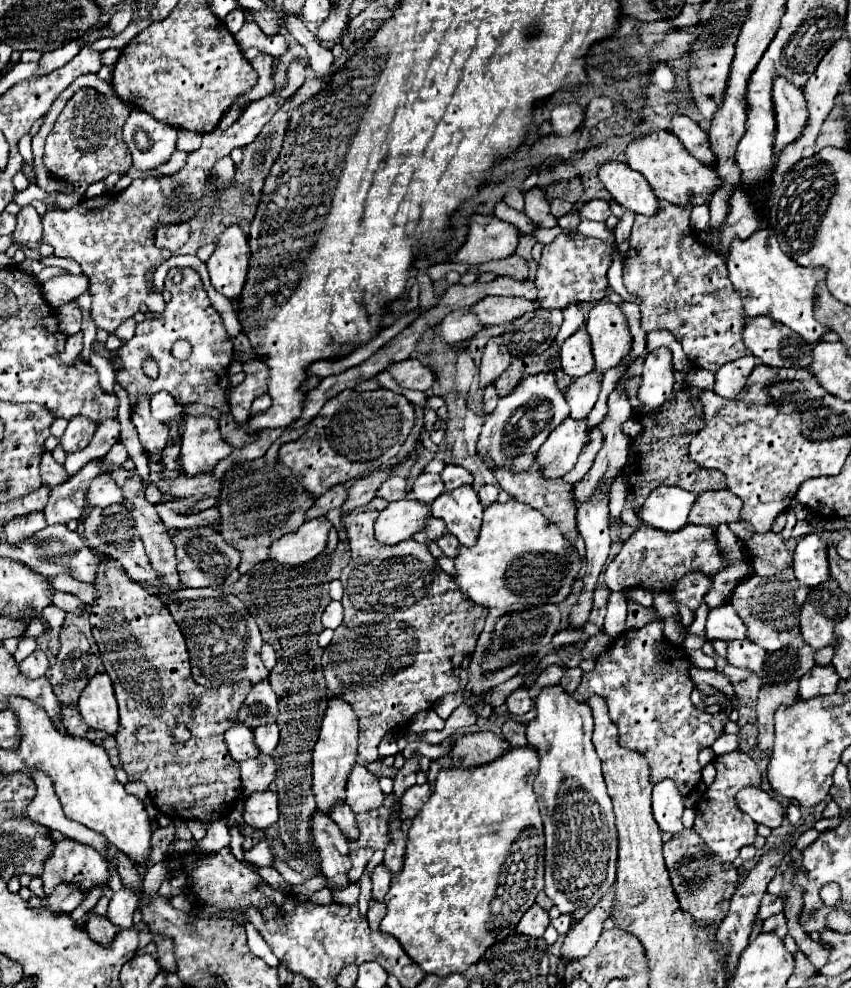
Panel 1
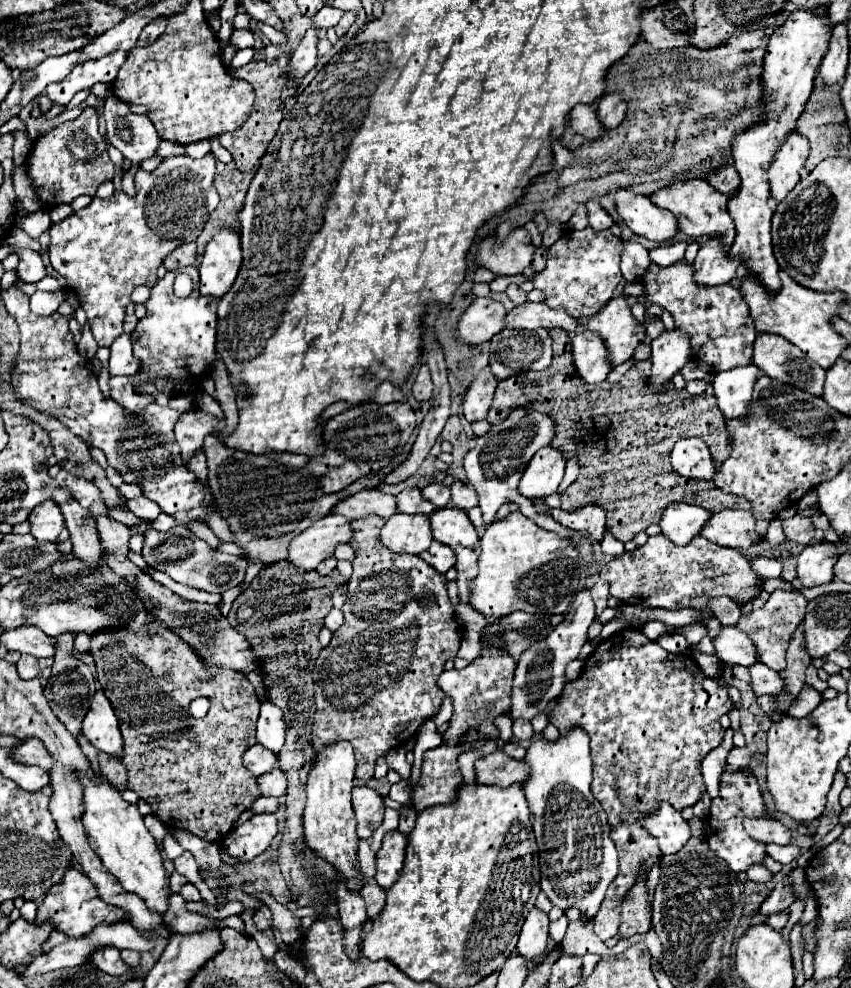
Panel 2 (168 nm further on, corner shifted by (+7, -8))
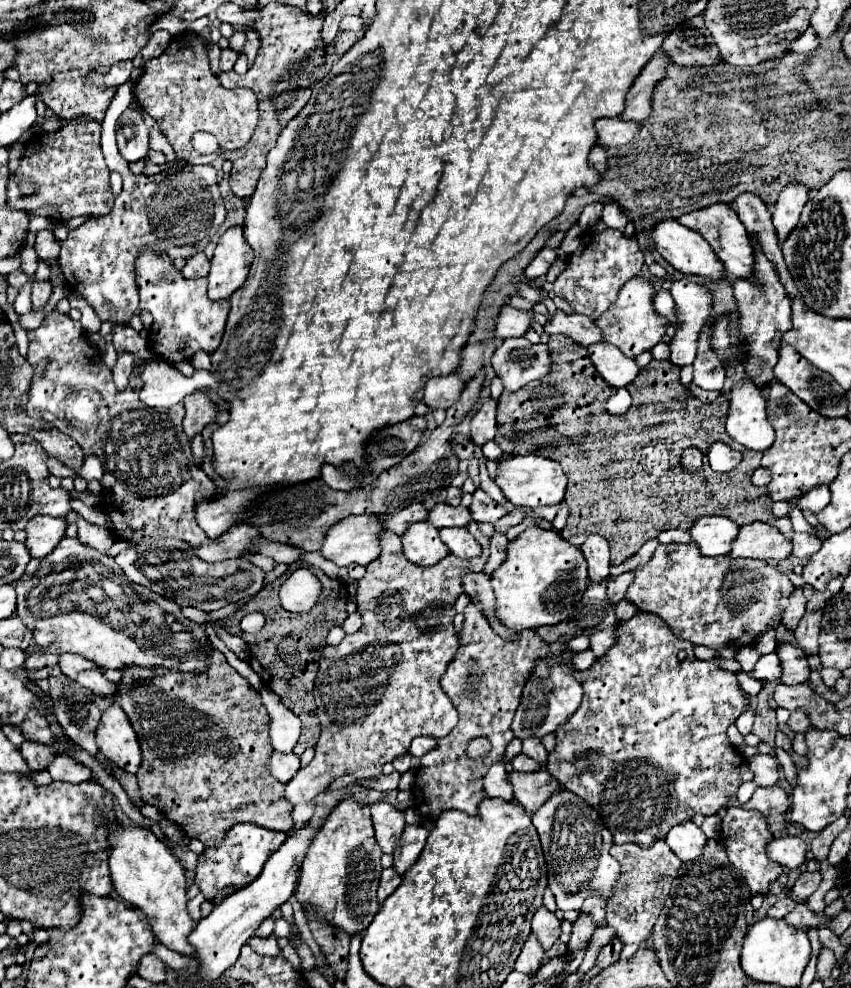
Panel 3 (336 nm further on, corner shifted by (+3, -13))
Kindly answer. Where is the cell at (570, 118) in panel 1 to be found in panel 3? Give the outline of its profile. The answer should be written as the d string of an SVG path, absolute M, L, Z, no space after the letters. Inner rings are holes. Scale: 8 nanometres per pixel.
M619 117L613 119L599 119L595 123L597 135L599 135L599 143L603 147L621 147L625 143L629 143L629 139L633 139L633 135L637 135L637 131L641 129L641 123L633 123L633 121L621 121Z

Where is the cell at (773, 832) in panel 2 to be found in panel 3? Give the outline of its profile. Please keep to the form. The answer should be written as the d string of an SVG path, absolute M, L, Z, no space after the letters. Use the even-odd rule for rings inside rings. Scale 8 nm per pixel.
M779 837L767 845L767 855L783 867L799 869L807 861L807 843L801 837Z

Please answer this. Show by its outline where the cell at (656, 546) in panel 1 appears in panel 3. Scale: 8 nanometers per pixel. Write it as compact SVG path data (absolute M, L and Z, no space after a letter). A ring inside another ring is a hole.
M695 543L681 545L659 545L653 559L635 571L635 581L627 591L627 601L645 613L659 615L679 639L687 639L693 645L705 645L711 649L723 649L727 645L749 647L769 629L771 621L781 615L789 603L789 595L795 591L793 583L777 567L755 561L755 559L733 559L725 557L705 557Z

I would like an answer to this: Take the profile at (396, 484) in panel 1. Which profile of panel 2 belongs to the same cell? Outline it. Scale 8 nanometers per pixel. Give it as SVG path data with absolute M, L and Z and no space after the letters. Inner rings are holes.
M405 488L403 492L399 492L397 496L397 510L399 512L407 512L407 514L431 514L435 510L435 506L427 500L421 498L421 490L419 488Z

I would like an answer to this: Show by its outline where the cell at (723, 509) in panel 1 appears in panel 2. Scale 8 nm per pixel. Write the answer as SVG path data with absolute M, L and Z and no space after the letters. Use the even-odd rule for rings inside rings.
M725 508L709 514L709 522L701 528L701 536L707 540L729 546L729 548L749 548L759 542L755 532L755 518L747 510Z

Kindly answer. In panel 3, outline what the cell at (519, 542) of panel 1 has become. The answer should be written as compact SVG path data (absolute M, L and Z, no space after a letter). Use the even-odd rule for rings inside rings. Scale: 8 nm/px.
M527 527L509 543L507 561L493 573L497 617L513 631L557 625L569 617L587 589L587 561L579 547L567 543L557 531Z

